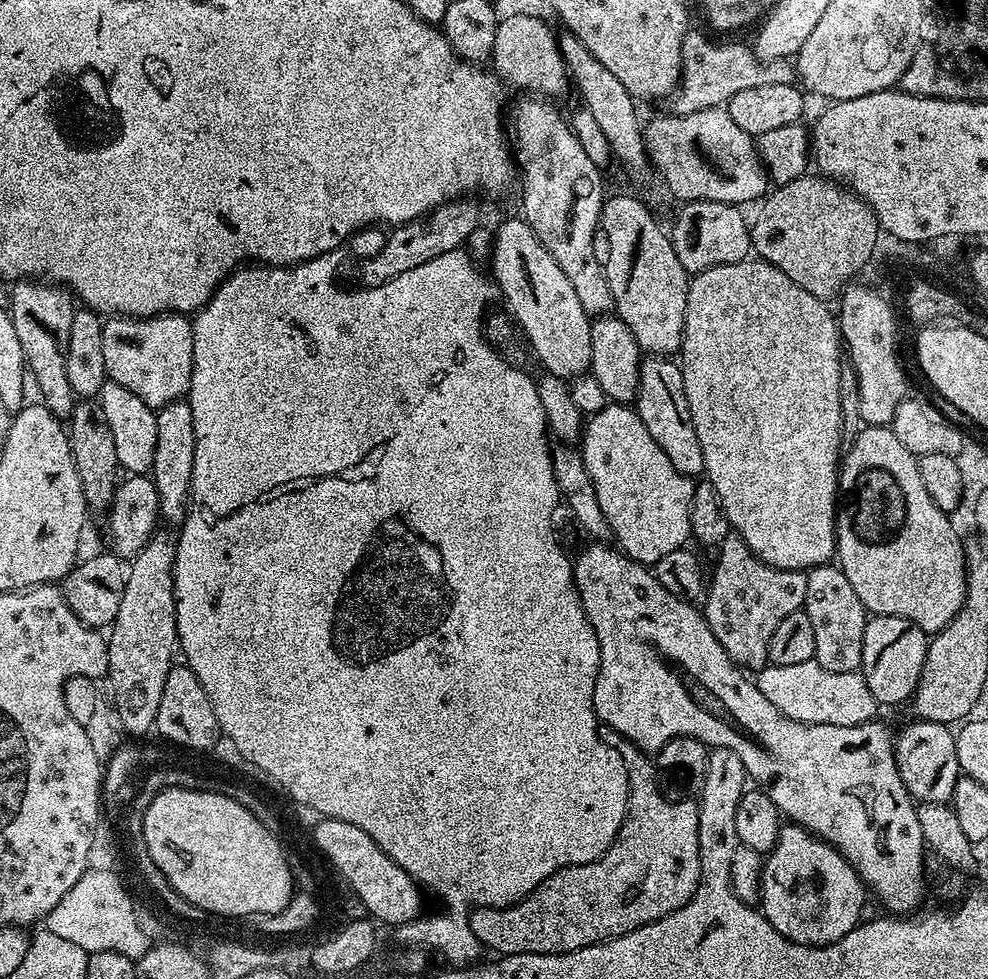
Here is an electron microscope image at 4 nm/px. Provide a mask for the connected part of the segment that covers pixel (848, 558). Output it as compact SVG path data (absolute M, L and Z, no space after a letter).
M867 426L858 434L854 446L843 457L842 467L838 473L838 488L842 493L842 500L848 505L839 509L836 518L836 555L838 566L850 578L850 586L854 586L858 598L862 598L865 609L869 613L877 616L897 616L906 618L914 622L923 632L935 634L947 627L949 623L960 613L962 606L966 602L966 588L968 586L968 565L966 563L966 544L960 541L960 536L956 533L956 528L952 525L953 517L949 513L943 512L938 506L934 506L934 498L926 494L926 486L922 486L922 474L920 473L920 462L913 456L902 442L892 433L891 427L874 428Z

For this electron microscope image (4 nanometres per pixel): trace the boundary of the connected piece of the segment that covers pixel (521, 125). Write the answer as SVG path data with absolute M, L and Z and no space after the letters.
M524 94L516 105L506 112L506 135L510 141L510 151L514 157L515 167L520 172L520 208L522 218L534 230L538 242L550 250L554 262L558 262L562 274L570 278L570 286L574 286L574 294L578 294L578 302L582 302L582 310L589 314L608 314L613 311L612 295L608 279L604 273L601 257L596 256L598 248L598 225L600 212L604 209L606 191L602 169L590 162L589 155L582 151L578 138L574 138L569 121L555 108L553 101L541 98L536 94Z

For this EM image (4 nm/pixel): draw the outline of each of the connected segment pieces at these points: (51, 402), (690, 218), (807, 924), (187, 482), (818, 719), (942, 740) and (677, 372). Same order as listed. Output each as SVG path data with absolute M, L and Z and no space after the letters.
M21 278L11 285L8 315L14 322L14 334L22 342L27 371L40 387L39 399L55 416L68 418L74 407L74 393L70 378L66 378L68 343L72 337L74 296L67 287L56 282L37 282Z
M686 200L679 205L676 221L670 227L670 239L682 270L689 274L705 272L714 266L726 266L749 259L752 247L752 233L749 221L739 207L713 200Z
M788 822L763 861L758 904L778 934L795 944L821 948L846 938L861 923L865 915L864 892L866 896L860 875L837 848Z
M181 398L159 408L156 412L156 425L158 442L154 442L154 462L150 475L158 490L160 520L180 526L188 517L194 474L194 414L187 399Z
M814 658L798 662L798 666L769 664L759 669L755 682L762 694L766 694L766 698L770 698L778 710L782 710L782 714L803 724L854 726L865 724L877 715L878 705L874 694L870 694L870 686L866 686L859 671L834 674L830 670L822 670Z
M917 719L904 733L894 740L898 774L912 796L920 804L948 804L954 794L958 778L962 775L958 766L958 750L953 729L947 724L935 724Z
M652 354L640 361L640 385L634 401L642 426L650 430L650 438L670 458L678 474L700 478L705 475L702 458L702 442L698 442L698 430L694 430L694 418L690 418L690 402L686 402L686 390L682 382L682 370L675 359Z

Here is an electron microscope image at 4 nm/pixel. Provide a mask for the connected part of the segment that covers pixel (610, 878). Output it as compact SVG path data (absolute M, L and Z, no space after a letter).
M629 747L628 814L614 842L600 859L589 864L575 864L558 870L543 880L525 900L509 908L474 908L468 921L472 939L477 945L489 948L500 956L527 952L573 952L586 946L602 944L630 934L655 920L666 918L692 897L700 885L700 855L698 854L698 804L692 800L667 800L656 781L657 765L653 757L640 749Z

